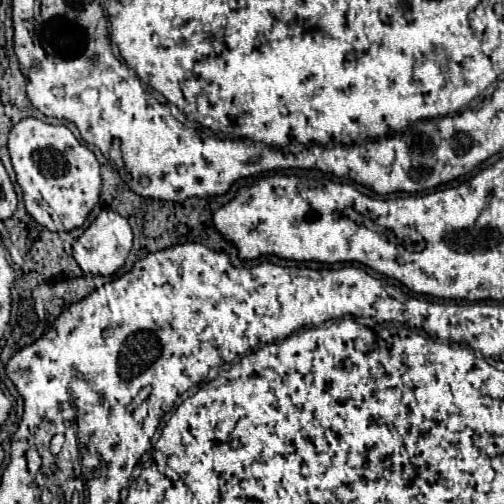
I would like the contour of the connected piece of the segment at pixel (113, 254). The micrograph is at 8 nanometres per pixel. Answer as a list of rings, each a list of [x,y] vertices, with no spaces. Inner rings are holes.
[[[101,211],[99,217],[85,229],[73,247],[73,257],[85,273],[93,275],[113,275],[123,267],[129,251],[133,247],[133,231],[125,217],[115,211]]]

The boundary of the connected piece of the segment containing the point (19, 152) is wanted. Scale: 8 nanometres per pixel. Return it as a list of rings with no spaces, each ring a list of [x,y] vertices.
[[[21,119],[9,133],[9,153],[27,213],[49,231],[71,231],[85,223],[101,195],[101,167],[95,153],[83,147],[65,125]]]

